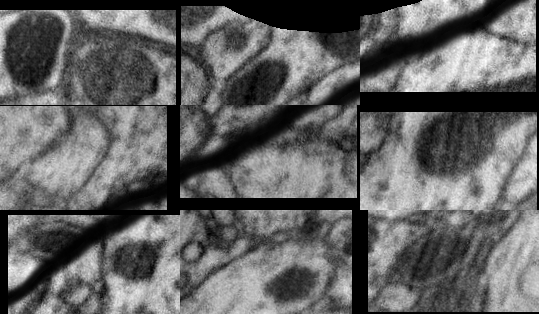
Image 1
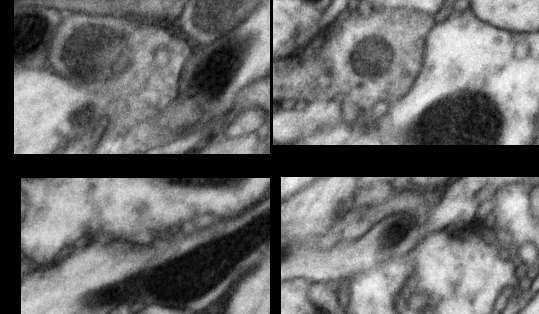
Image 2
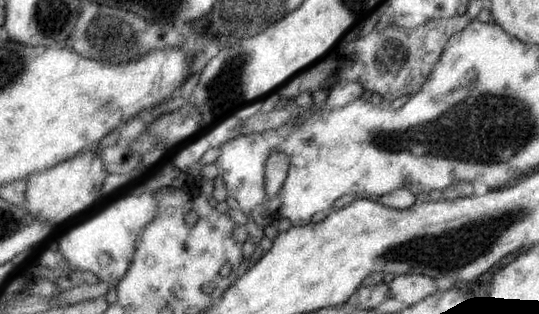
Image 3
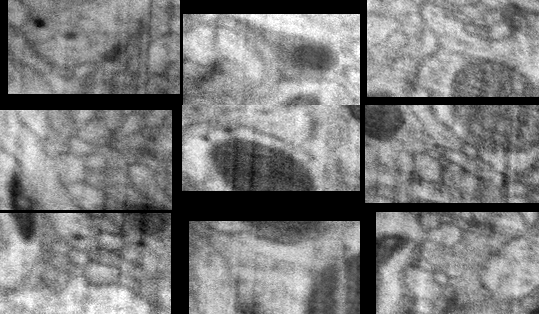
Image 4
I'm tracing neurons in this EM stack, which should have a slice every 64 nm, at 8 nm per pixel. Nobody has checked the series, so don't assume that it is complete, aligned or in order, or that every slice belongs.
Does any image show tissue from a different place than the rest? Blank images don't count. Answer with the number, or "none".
4

